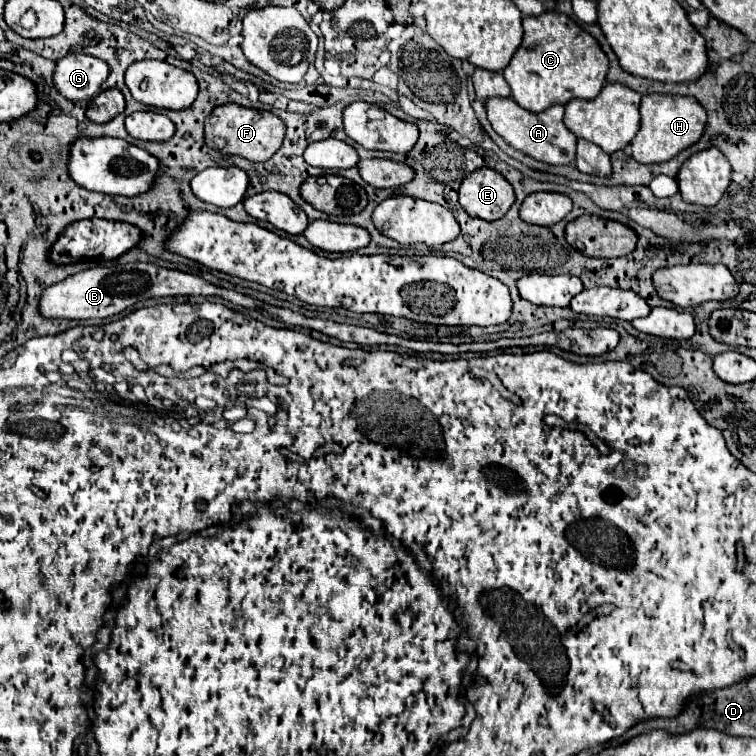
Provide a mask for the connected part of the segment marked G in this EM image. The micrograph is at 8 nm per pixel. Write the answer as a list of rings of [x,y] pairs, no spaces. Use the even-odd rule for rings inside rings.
[[[65,55],[55,63],[53,85],[65,99],[93,99],[109,75],[109,65],[89,55]]]

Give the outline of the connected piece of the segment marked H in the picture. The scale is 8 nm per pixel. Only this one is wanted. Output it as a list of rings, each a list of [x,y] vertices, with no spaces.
[[[645,95],[641,101],[641,127],[631,141],[631,155],[637,163],[663,163],[673,159],[679,151],[697,143],[707,123],[705,109],[695,97],[679,95]]]

